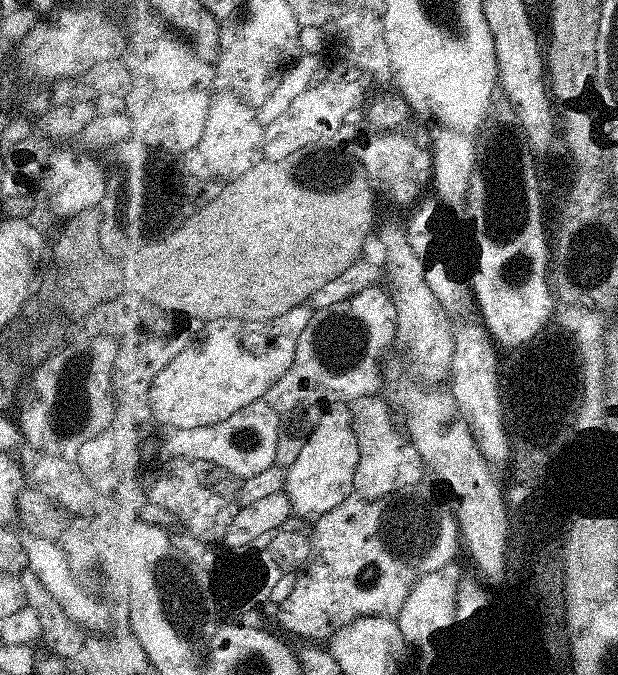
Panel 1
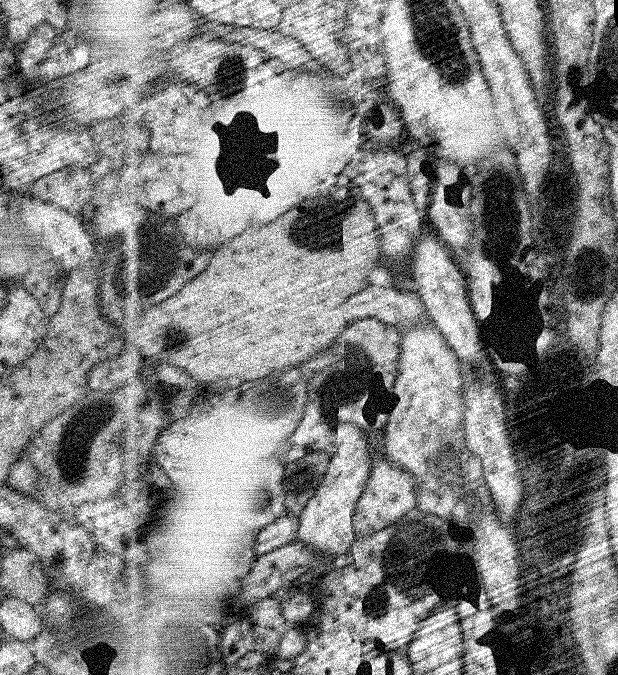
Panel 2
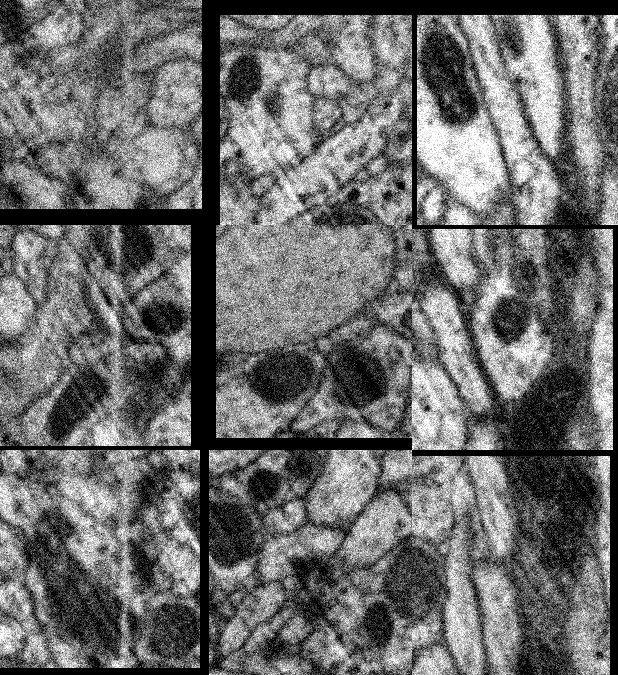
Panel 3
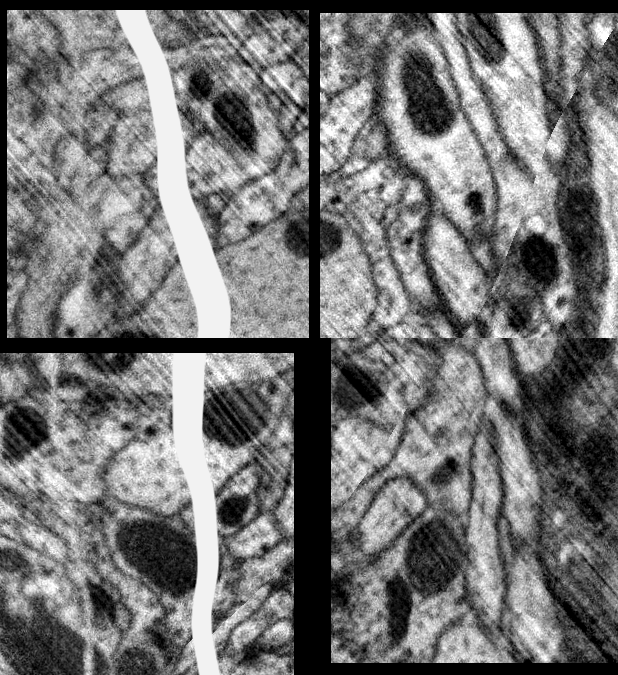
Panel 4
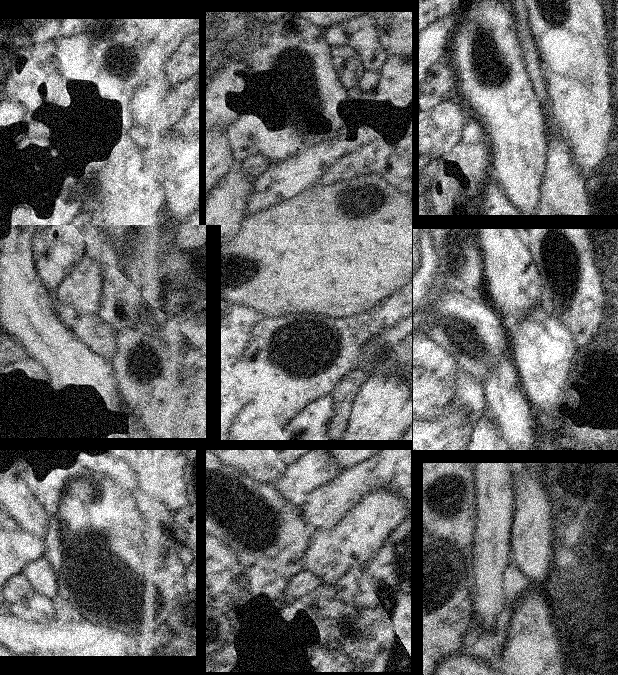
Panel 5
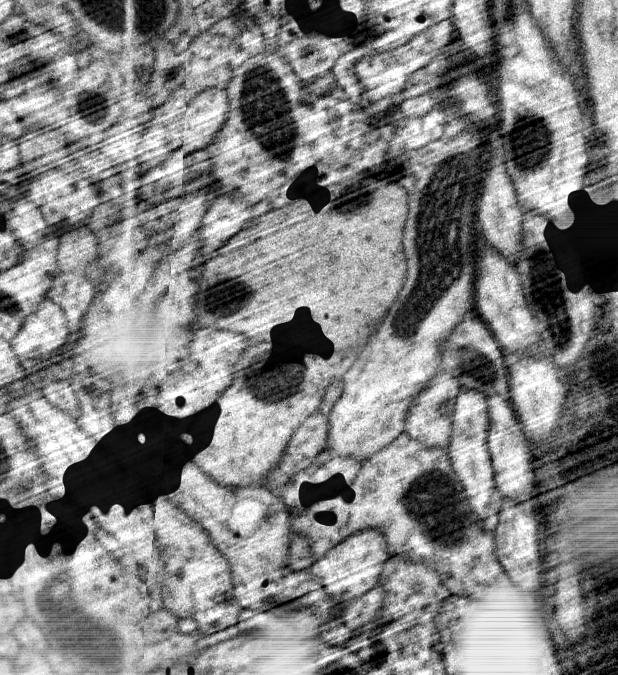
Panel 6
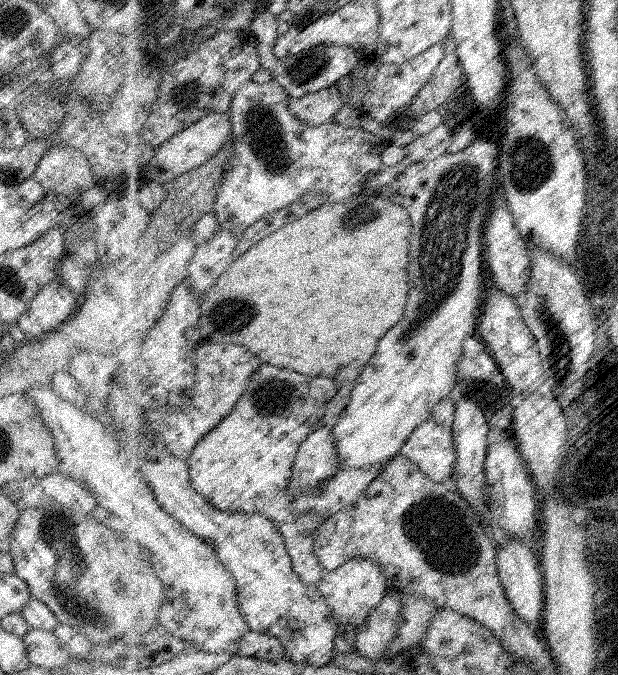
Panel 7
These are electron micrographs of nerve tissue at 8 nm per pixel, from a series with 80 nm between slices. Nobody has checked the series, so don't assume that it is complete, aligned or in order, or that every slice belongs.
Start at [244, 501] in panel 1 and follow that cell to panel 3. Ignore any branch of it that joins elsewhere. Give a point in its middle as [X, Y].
[292, 517]

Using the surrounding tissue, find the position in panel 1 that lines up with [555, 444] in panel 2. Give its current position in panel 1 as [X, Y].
[552, 424]

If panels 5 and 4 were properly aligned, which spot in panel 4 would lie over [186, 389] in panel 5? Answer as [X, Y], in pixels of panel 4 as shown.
[72, 447]

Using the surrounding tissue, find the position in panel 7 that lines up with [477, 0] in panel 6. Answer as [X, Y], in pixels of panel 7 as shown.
[475, 19]

